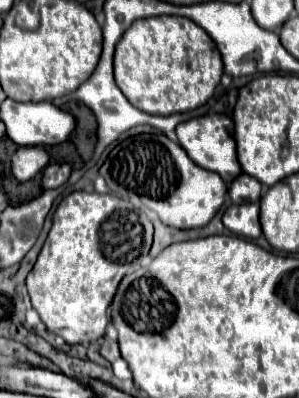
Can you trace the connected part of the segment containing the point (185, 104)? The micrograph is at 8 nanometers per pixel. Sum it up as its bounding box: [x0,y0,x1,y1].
[113,16,223,114]

